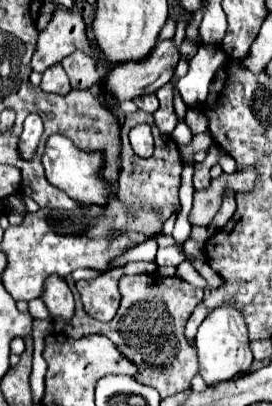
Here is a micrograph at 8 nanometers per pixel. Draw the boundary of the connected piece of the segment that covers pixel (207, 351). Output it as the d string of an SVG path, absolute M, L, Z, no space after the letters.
M229 305L211 311L211 315L201 323L197 331L197 357L199 357L199 375L207 385L229 381L235 375L249 371L253 363L253 353L249 349L249 335L245 331L241 311Z

